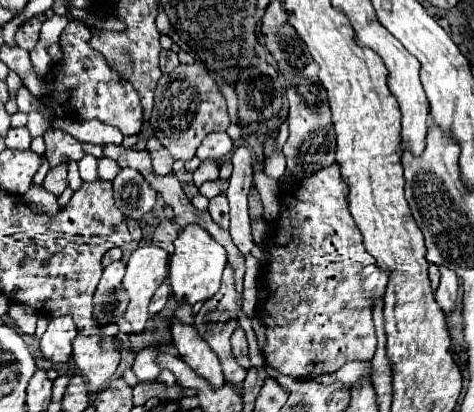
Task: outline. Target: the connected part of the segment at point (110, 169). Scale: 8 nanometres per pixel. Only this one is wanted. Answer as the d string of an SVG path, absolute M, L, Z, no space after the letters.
M101 158L99 160L99 176L101 178L111 182L117 176L117 172L119 172L119 166L117 166L115 160L109 160L109 158Z

